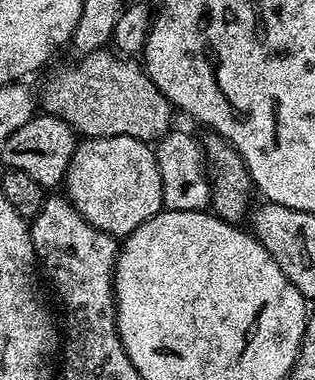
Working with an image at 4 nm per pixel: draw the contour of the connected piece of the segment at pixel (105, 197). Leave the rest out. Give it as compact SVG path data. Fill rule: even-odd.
M104 136L103 138L82 138L74 150L72 160L66 169L64 197L80 212L92 228L100 228L105 234L114 235L121 240L140 224L152 220L162 209L162 189L160 170L156 168L156 156L147 143L132 136Z

